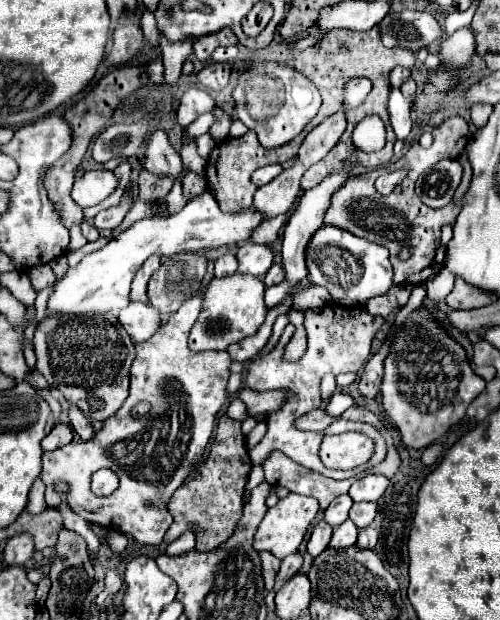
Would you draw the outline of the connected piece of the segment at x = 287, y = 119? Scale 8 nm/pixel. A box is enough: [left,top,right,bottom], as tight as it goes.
[240,62,320,148]

